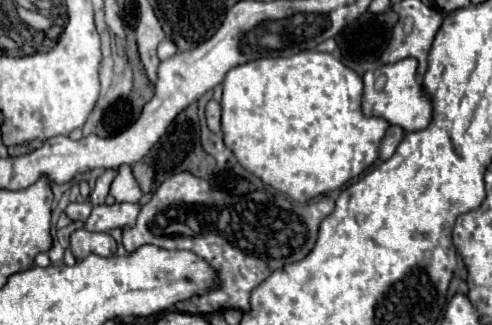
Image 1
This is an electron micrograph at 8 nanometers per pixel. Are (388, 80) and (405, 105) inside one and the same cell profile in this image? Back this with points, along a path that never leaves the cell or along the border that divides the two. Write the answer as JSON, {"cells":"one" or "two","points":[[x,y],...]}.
{"cells":"one","points":[[395,94]]}

